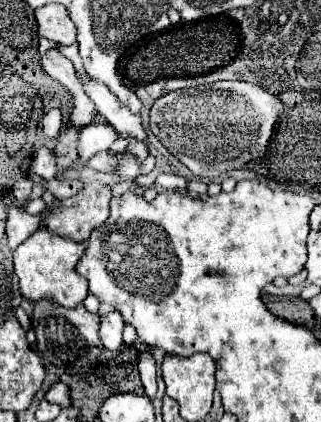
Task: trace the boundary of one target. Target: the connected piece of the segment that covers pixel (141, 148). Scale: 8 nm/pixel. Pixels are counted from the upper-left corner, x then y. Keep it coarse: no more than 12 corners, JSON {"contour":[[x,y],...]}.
{"contour":[[134,142],[126,146],[128,154],[142,162],[150,156],[146,142]]}

